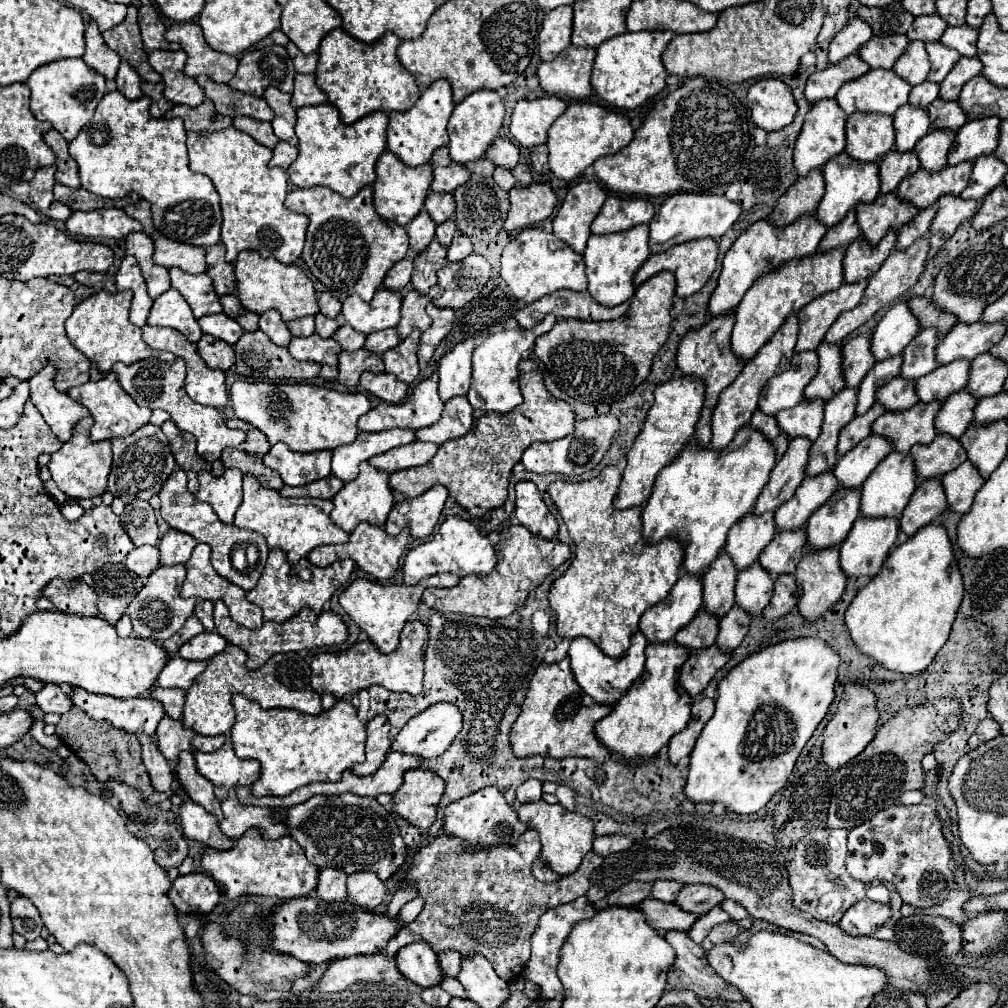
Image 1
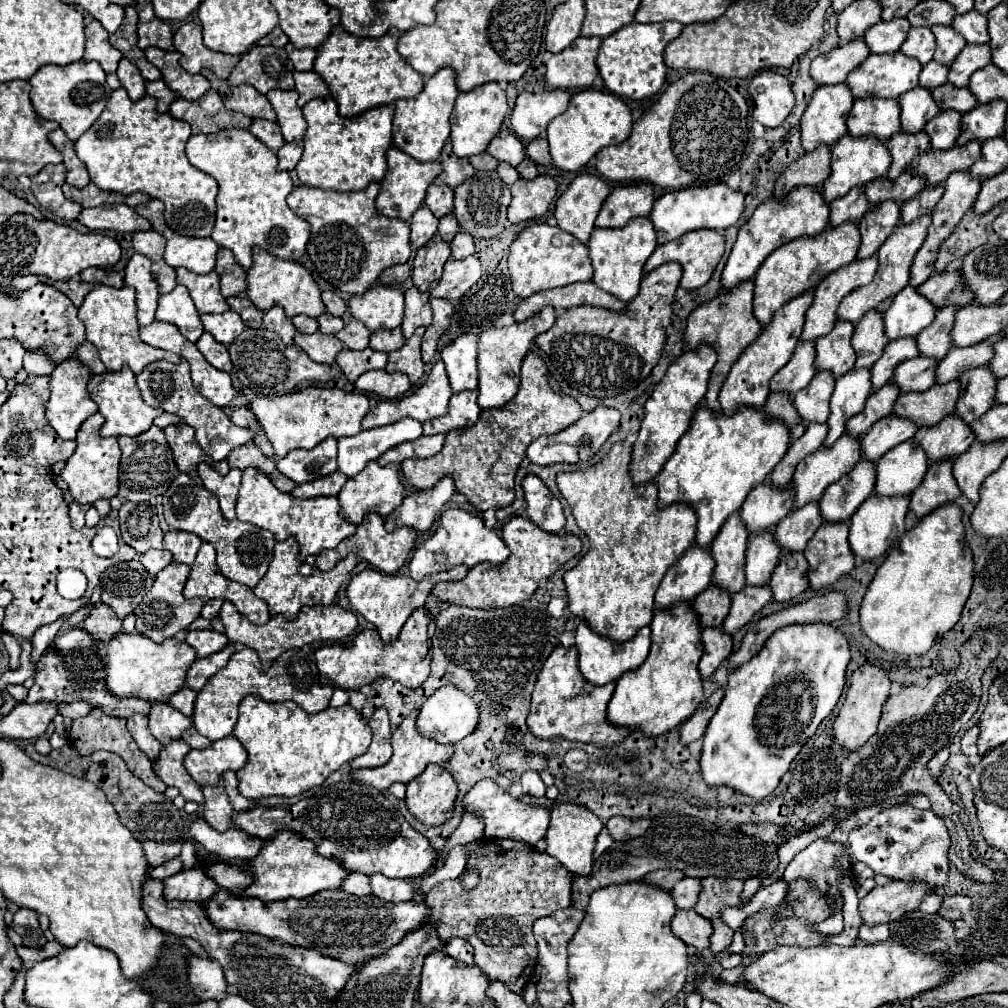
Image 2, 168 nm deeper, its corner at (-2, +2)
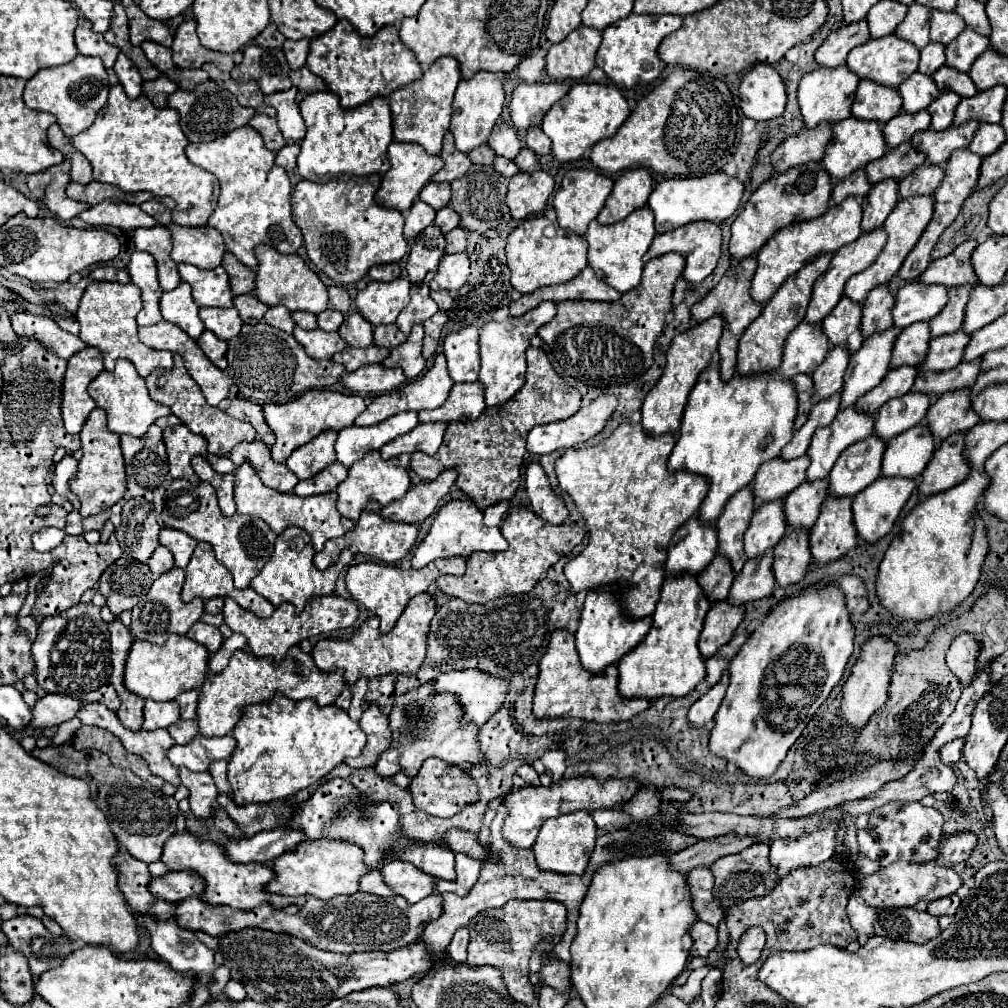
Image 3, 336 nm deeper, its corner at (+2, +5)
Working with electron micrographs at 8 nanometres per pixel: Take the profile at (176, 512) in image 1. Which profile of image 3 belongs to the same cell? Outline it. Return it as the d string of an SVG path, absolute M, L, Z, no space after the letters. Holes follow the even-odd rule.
M174 479L164 495L162 521L166 527L180 529L198 541L206 541L214 547L216 559L230 571L234 577L234 585L238 589L246 589L256 573L268 563L274 551L276 533L260 519L248 515L232 515L224 517L218 507L216 489L210 483L192 485L188 479Z

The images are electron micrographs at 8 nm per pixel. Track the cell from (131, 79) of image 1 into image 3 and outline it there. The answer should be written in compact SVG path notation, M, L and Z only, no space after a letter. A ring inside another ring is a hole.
M120 53L116 59L116 65L114 65L114 71L116 71L126 95L130 99L136 99L140 95L140 87L142 87L142 77L140 77L136 65L126 55Z

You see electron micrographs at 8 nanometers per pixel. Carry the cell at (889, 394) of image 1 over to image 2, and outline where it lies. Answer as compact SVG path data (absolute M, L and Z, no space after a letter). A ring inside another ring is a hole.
M916 356L908 362L902 362L894 372L894 382L900 386L902 392L922 392L936 384L936 366L930 358Z

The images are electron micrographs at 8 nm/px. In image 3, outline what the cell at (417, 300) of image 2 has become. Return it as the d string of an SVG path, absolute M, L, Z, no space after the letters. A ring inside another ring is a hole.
M424 279L424 283L420 285L412 285L410 287L410 303L408 307L404 307L398 315L398 329L404 335L410 335L412 325L416 323L424 323L428 317L432 317L438 311L438 305L430 299L430 287L428 287L430 279Z

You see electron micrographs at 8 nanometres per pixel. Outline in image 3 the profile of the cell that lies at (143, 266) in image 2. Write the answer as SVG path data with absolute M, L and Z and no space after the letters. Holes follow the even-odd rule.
M134 251L128 263L128 273L134 285L140 287L142 291L142 311L136 317L138 325L154 325L162 321L158 301L162 295L162 289L158 285L156 277L156 263L150 253L144 251Z

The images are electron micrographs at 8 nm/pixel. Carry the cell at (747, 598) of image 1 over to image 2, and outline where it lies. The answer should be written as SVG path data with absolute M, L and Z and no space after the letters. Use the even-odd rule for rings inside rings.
M760 534L760 538L748 540L746 552L746 584L762 586L768 584L772 570L780 560L780 546L772 542L772 534Z

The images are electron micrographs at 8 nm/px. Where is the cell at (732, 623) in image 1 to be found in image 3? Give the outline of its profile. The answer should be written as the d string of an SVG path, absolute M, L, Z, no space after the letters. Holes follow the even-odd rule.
M750 559L746 561L744 569L736 575L728 603L730 605L744 605L750 601L758 601L768 597L774 591L774 573L772 573L772 559Z

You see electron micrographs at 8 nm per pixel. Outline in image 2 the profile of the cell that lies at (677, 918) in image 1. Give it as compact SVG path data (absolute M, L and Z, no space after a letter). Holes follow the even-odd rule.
M678 910L678 914L672 918L672 932L688 946L702 952L710 946L712 924L694 910Z

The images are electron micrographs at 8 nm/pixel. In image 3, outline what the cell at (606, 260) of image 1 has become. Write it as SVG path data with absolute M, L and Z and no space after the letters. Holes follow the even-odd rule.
M650 207L636 209L632 215L628 215L624 221L614 225L600 225L598 221L592 221L584 239L588 241L588 265L592 267L594 275L614 287L620 293L626 293L634 289L640 283L646 251L656 237L654 231L654 215Z

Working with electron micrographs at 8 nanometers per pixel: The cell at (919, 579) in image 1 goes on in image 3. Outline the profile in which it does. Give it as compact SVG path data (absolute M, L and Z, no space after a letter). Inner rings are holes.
M972 471L960 487L952 487L952 491L920 501L902 521L902 533L890 543L876 579L880 605L898 623L908 619L920 623L948 615L972 593L988 551L984 525L974 513L976 499L982 495L984 485L988 485L984 471Z

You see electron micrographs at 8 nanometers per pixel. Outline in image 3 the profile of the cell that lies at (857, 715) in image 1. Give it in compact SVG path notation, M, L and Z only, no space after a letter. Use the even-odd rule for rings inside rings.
M874 637L862 647L860 657L852 667L852 675L846 679L846 683L842 687L840 711L842 711L842 719L846 725L850 725L854 729L862 729L868 723L868 719L886 703L894 659L896 659L894 643L884 641L882 637Z

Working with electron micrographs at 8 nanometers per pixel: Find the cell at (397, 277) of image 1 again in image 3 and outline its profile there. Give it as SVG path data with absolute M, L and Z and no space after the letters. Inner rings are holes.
M390 263L390 265L376 265L368 271L368 275L374 281L394 281L400 277L400 265L398 263Z

